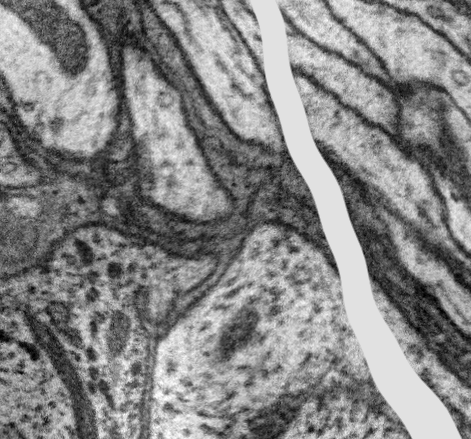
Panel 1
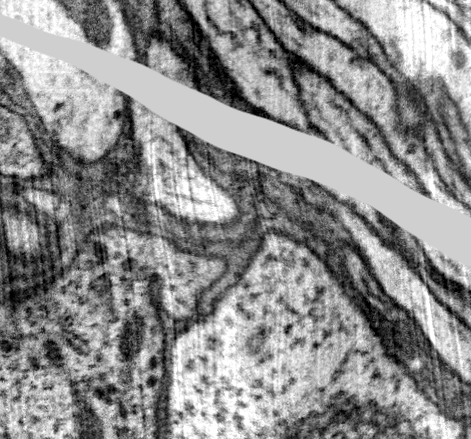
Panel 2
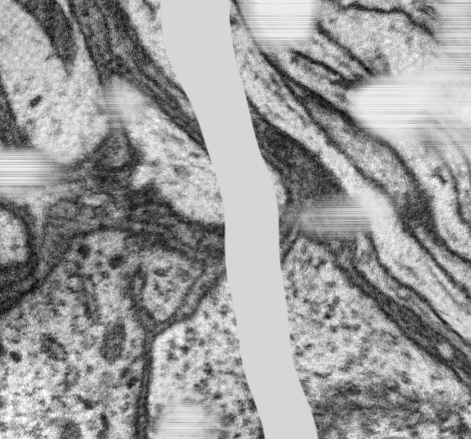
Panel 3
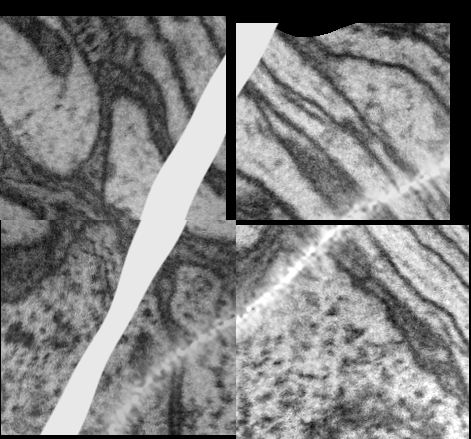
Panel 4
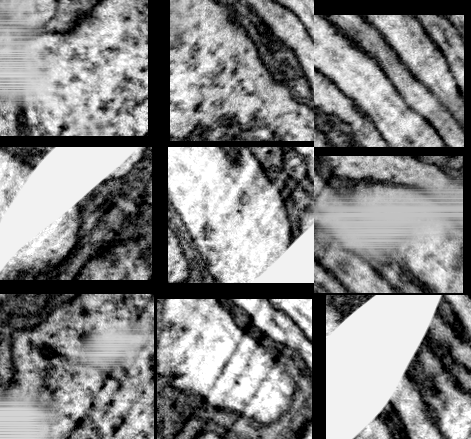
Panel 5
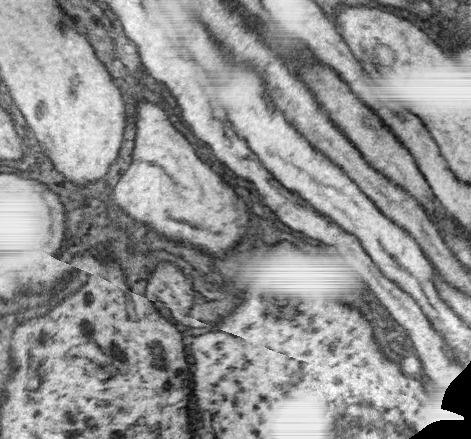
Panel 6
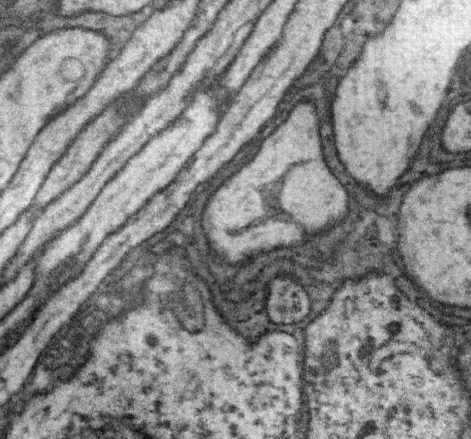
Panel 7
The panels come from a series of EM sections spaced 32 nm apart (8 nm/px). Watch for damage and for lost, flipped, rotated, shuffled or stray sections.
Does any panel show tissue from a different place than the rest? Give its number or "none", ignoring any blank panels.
none

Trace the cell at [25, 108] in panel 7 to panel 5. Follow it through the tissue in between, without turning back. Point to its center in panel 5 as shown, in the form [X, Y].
[444, 259]

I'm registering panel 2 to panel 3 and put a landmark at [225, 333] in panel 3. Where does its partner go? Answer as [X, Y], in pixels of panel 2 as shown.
[247, 346]

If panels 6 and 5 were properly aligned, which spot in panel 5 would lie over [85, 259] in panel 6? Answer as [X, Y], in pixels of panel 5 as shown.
[100, 267]

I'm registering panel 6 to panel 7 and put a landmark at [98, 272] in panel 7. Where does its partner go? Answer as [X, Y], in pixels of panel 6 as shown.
[366, 271]

